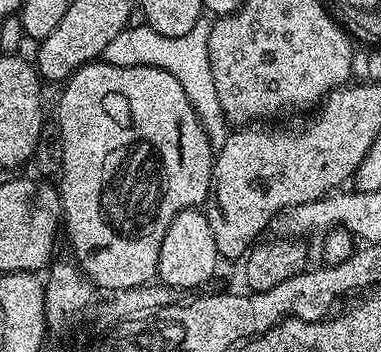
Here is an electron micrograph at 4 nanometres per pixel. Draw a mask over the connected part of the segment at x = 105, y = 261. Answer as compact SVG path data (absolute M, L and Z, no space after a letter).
M102 61L84 63L74 75L70 75L68 79L64 80L61 89L61 96L57 99L57 116L55 116L55 122L60 127L63 137L63 165L59 176L59 190L63 231L64 234L65 231L69 234L69 247L73 250L74 255L72 258L81 268L82 275L97 289L106 287L110 293L116 293L126 291L128 287L143 287L152 284L157 279L159 249L163 245L163 237L167 233L171 221L180 211L200 208L208 200L213 182L215 150L209 144L207 133L204 131L191 101L183 91L183 86L179 85L179 81L171 73L167 73L161 68L124 68Z

